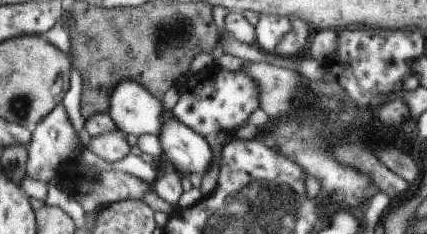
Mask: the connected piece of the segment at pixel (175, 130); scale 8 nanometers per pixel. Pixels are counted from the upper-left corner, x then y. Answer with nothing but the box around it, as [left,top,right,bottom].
[160,108,213,174]

